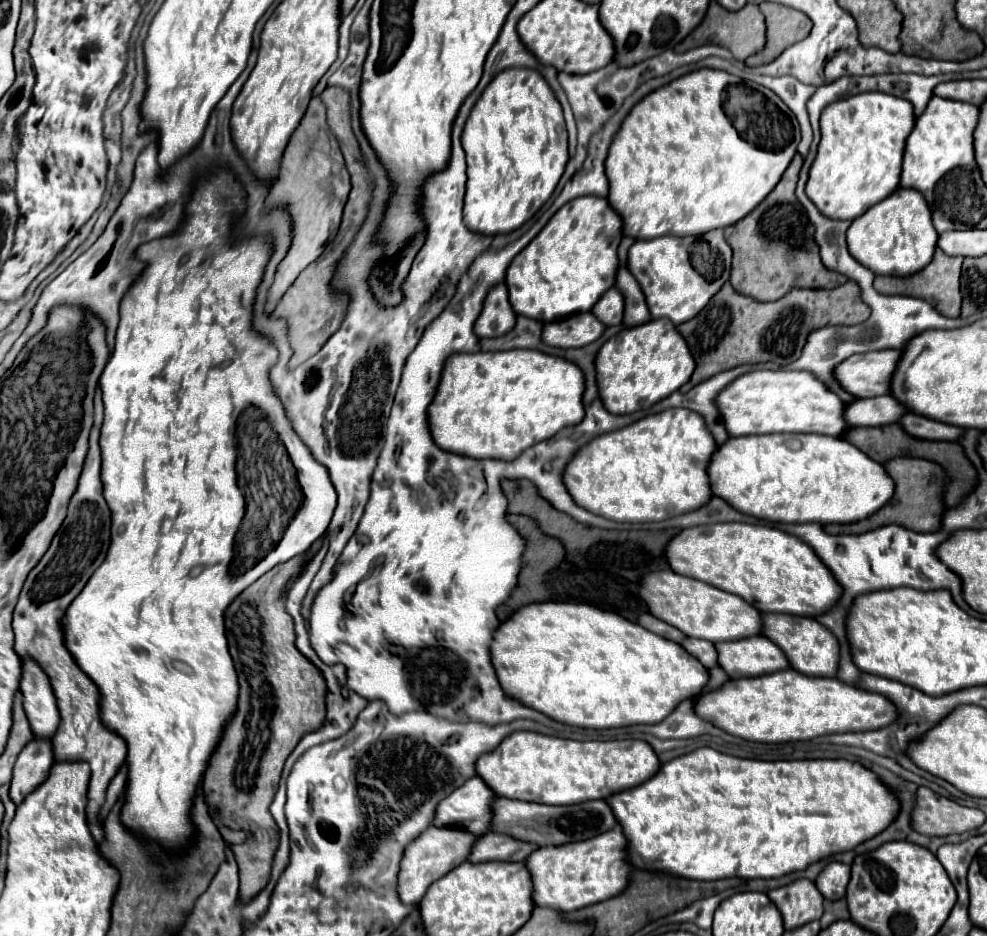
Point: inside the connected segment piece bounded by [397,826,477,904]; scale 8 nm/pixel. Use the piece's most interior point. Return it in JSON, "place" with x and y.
{"place":[437,851]}

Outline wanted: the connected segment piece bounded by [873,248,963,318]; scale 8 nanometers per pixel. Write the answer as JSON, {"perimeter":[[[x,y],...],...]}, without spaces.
{"perimeter":[[[937,248],[933,260],[929,262],[929,266],[925,266],[921,272],[917,272],[913,276],[905,276],[905,278],[899,278],[899,276],[875,276],[873,286],[881,294],[905,294],[905,296],[923,298],[929,304],[933,304],[935,310],[939,310],[943,316],[957,318],[959,312],[961,312],[961,292],[959,292],[961,262],[963,262],[963,258],[947,256]]]}

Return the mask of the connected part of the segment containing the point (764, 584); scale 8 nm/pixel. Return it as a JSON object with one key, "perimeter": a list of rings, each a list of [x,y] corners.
{"perimeter":[[[719,522],[685,528],[667,542],[665,558],[669,558],[673,572],[717,584],[719,590],[741,596],[761,612],[815,612],[805,616],[817,616],[831,608],[841,596],[841,586],[805,542],[761,524]]]}

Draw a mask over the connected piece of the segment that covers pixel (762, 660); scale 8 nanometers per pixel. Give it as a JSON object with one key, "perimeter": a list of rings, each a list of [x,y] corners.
{"perimeter":[[[767,638],[717,642],[717,662],[729,678],[751,678],[789,668],[785,654]]]}

